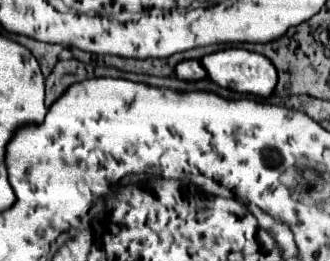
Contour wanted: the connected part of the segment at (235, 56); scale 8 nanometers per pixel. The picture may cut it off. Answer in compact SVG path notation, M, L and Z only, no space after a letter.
M224 49L224 51L216 51L216 53L210 53L202 59L202 65L206 65L206 71L208 71L208 77L218 83L220 87L228 87L228 89L234 89L234 91L240 91L240 93L250 93L250 95L256 95L256 97L270 97L276 89L276 81L278 81L278 75L276 75L276 67L272 65L270 59L266 59L264 55L260 53L254 53L254 51L246 51L246 49Z

